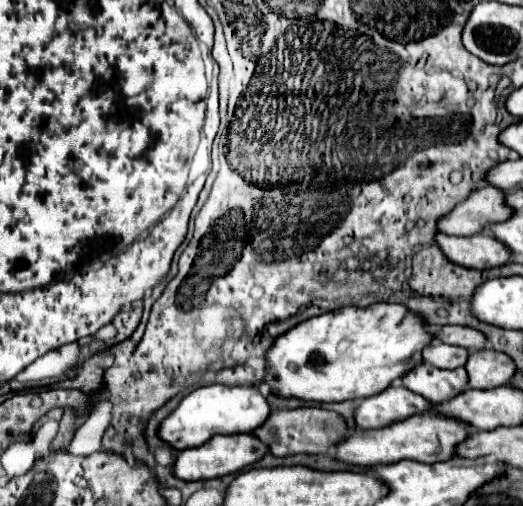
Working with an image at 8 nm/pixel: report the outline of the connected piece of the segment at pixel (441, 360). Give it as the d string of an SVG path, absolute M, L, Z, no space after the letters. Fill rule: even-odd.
M432 342L422 350L422 358L424 362L436 366L436 368L460 368L464 366L468 352L464 348L456 348L456 346L448 346L448 344L440 344L440 342Z

